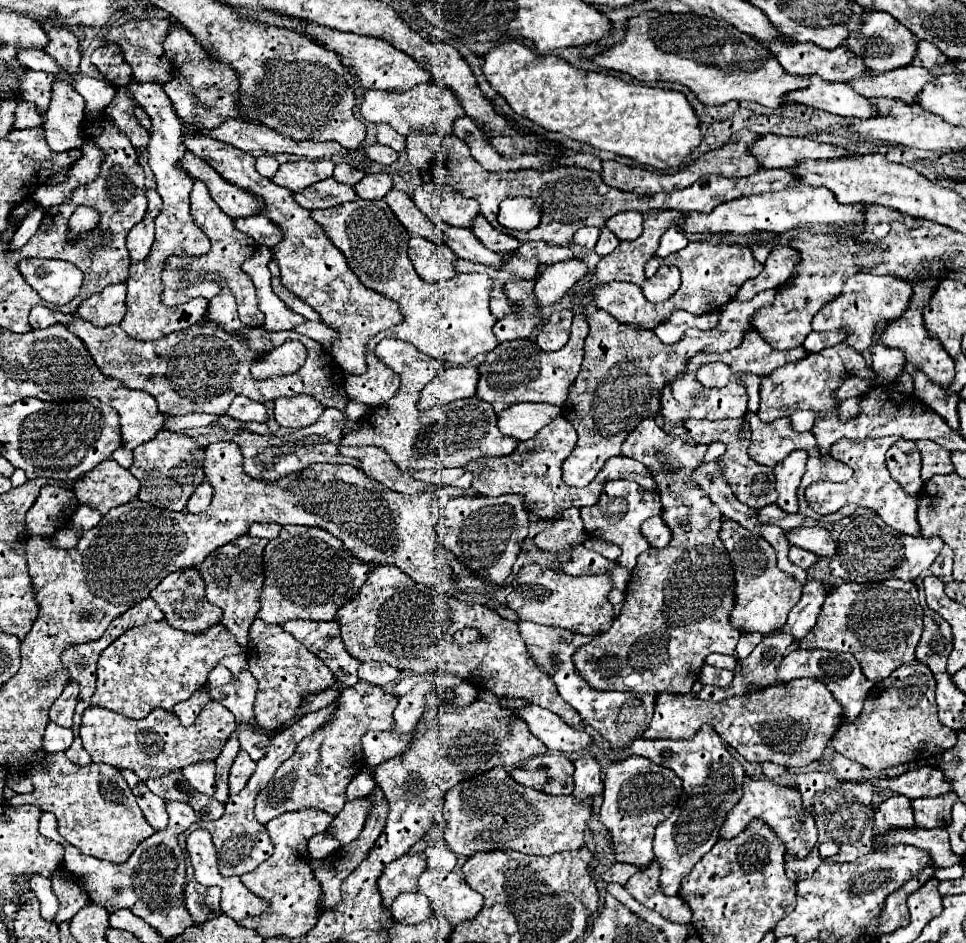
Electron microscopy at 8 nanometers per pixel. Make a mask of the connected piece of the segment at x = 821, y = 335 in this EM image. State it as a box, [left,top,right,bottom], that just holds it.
[803,332,845,352]

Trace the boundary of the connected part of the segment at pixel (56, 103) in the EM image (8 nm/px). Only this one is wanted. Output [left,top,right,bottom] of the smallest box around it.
[43,80,85,152]

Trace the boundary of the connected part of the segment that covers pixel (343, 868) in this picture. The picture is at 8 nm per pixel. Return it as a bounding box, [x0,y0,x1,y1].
[311,786,389,910]

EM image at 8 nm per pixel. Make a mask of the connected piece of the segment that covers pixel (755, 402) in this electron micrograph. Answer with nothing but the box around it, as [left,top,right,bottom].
[743,374,761,412]

